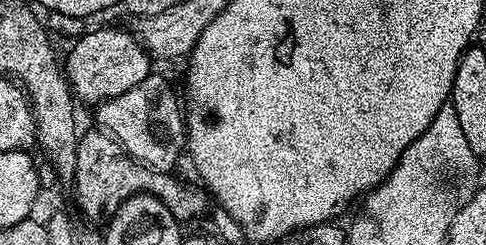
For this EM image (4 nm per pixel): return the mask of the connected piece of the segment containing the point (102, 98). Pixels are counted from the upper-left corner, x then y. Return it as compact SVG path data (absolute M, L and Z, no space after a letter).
M93 30L81 35L72 43L69 55L63 58L63 73L70 90L78 99L92 104L100 104L115 96L123 96L135 84L147 77L151 72L151 55L144 50L140 42L125 30Z

